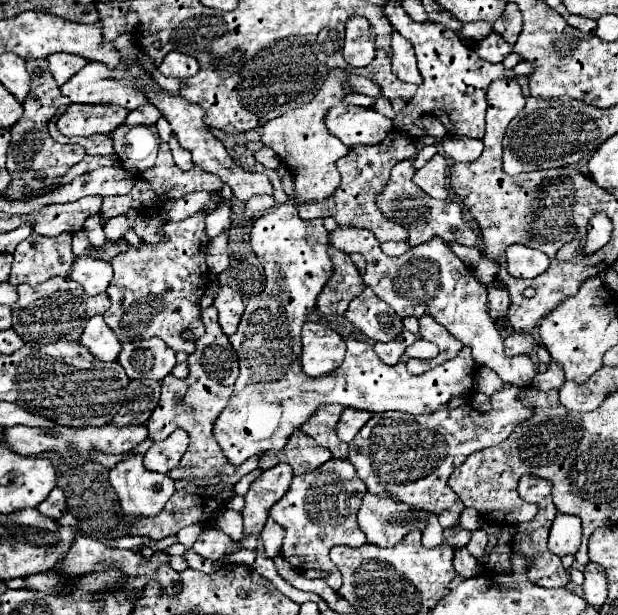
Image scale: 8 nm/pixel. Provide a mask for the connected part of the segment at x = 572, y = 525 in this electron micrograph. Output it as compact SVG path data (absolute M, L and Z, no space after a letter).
M558 514L552 528L550 528L548 548L556 556L576 554L578 548L580 548L580 538L582 538L580 518L568 516L568 514Z

